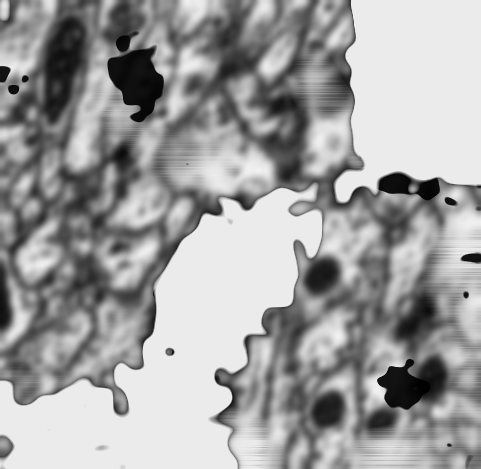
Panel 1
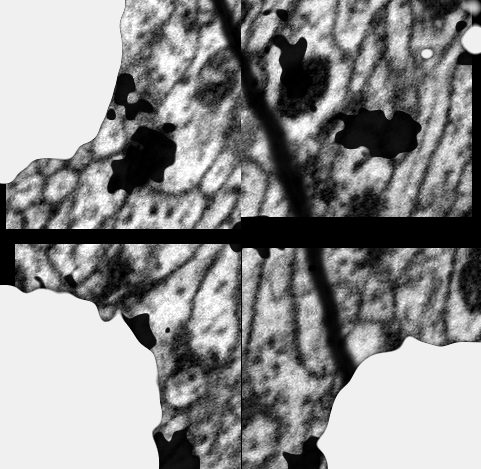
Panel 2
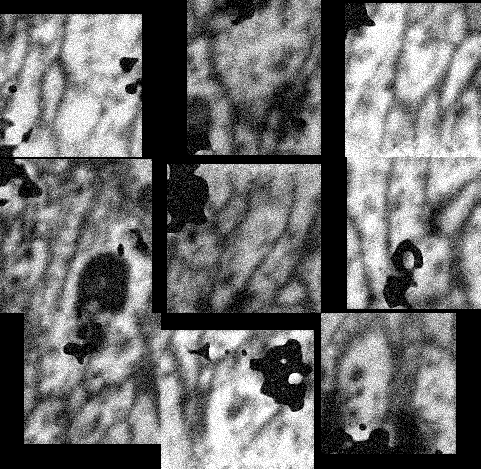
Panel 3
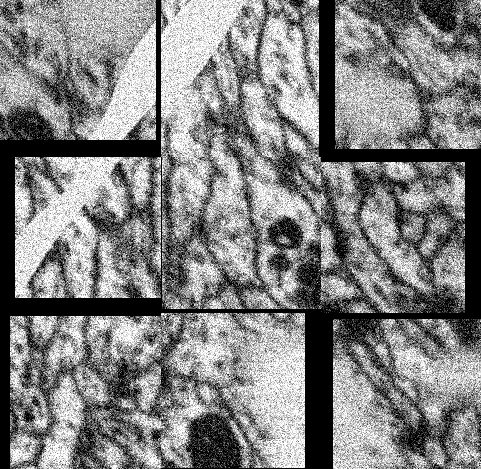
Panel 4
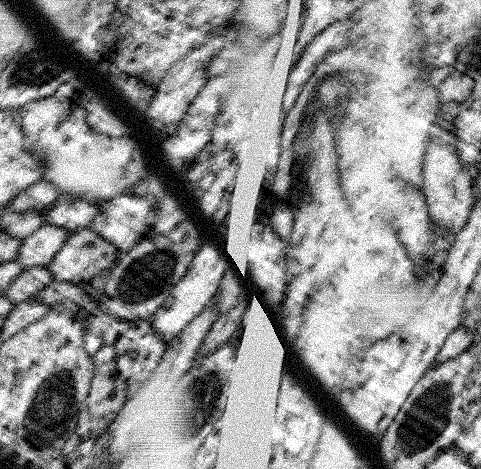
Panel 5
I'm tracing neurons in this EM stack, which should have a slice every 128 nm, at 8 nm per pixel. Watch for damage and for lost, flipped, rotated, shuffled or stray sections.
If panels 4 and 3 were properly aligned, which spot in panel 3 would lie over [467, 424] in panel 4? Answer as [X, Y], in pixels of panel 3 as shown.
[244, 89]

